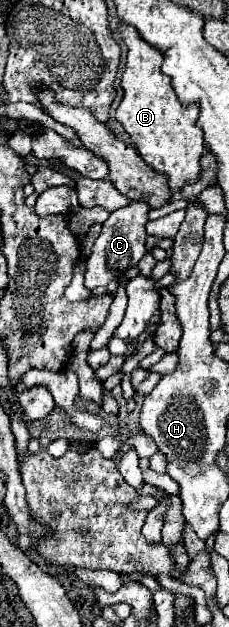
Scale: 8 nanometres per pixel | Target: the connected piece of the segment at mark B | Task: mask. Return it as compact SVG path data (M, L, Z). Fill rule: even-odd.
M120 25L120 33L124 43L128 45L128 57L126 71L122 75L124 99L116 109L116 121L130 135L144 163L156 173L164 173L168 177L170 193L182 191L184 185L200 181L202 169L200 157L204 153L204 133L200 133L200 127L196 125L196 105L180 105L170 77L160 73L162 57L158 49L152 49L150 45L146 45L146 41L140 41L140 35L136 35L130 25Z

